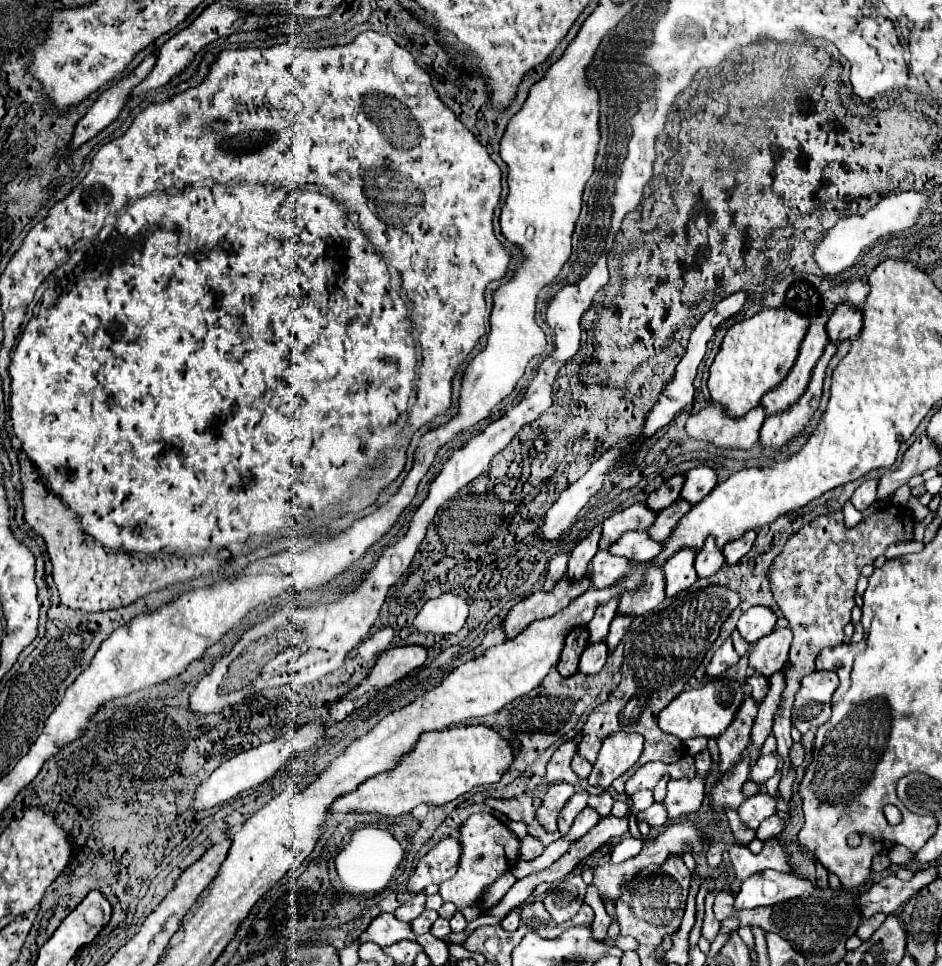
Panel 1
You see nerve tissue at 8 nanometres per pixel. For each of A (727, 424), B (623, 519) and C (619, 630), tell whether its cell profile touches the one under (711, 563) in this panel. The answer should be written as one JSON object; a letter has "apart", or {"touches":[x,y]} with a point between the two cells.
{"A":"apart","B":"apart","C":"apart"}

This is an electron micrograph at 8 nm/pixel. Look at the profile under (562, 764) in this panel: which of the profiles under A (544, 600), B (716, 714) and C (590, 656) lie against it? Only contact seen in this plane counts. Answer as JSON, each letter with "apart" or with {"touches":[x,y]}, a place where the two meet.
{"A":"apart","B":"apart","C":"apart"}

